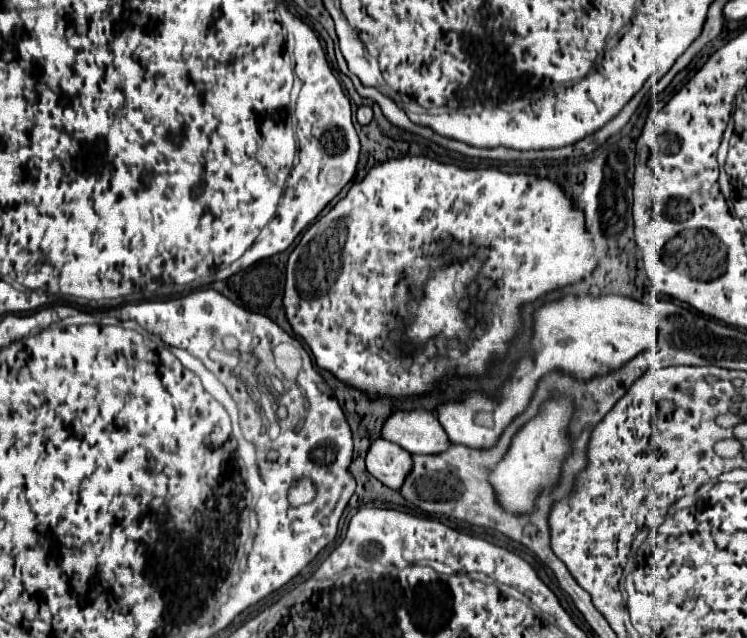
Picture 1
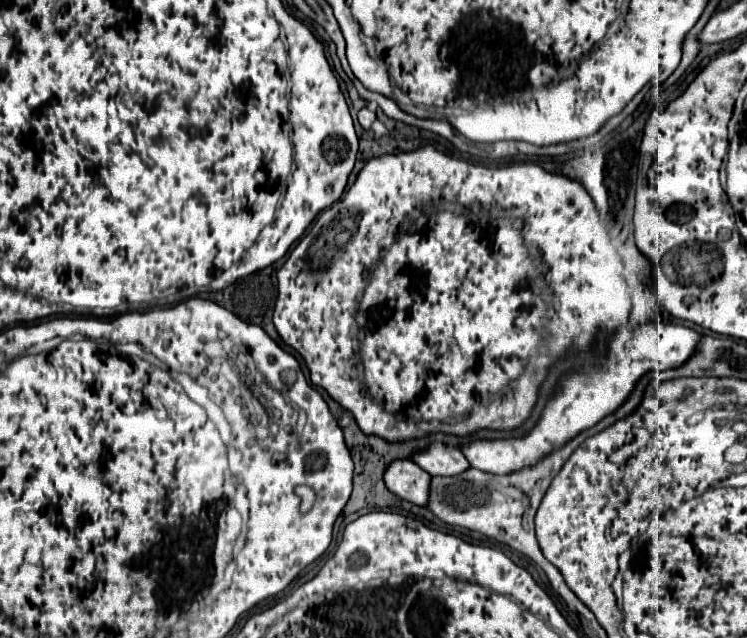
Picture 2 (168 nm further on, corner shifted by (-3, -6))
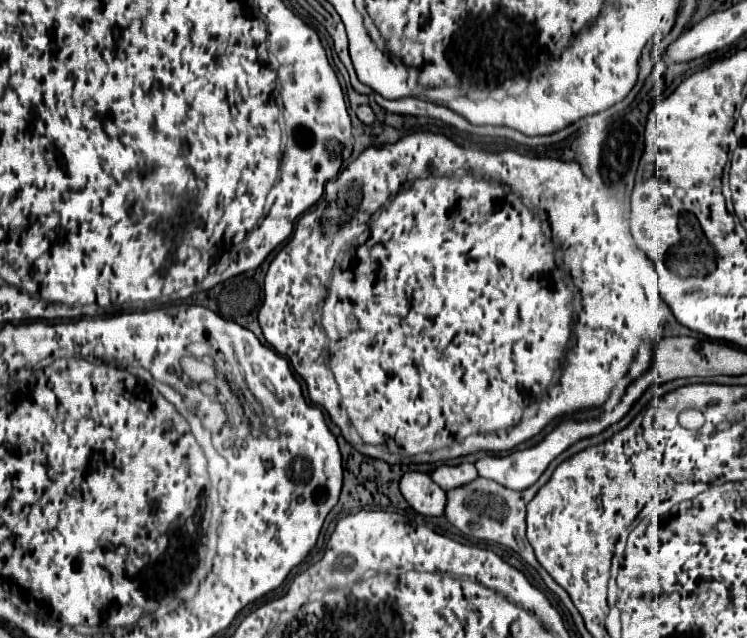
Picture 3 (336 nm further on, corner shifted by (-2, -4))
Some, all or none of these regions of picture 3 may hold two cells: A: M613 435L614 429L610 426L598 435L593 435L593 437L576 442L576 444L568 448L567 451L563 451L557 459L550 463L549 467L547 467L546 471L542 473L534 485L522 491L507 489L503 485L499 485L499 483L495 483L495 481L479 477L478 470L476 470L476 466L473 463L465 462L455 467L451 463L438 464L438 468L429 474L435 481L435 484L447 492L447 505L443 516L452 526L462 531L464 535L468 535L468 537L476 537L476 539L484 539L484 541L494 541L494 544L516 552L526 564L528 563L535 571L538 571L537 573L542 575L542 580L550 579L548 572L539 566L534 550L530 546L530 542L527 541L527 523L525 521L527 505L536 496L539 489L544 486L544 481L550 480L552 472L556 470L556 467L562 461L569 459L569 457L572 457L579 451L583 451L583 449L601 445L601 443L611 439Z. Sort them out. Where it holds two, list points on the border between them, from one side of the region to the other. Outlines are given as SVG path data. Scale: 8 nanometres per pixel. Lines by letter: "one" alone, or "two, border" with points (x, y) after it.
A: two, border (478, 475), (476, 479), (468, 484), (450, 489), (447, 492)

